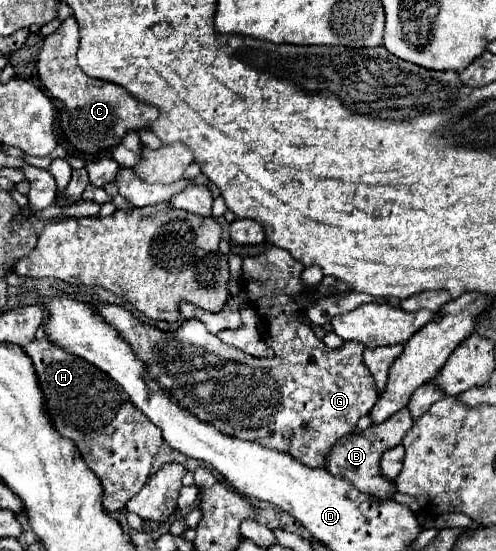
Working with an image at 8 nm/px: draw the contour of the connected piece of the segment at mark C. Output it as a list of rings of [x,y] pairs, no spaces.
[[[71,16],[59,26],[55,34],[45,38],[41,52],[37,56],[37,76],[41,80],[43,90],[59,102],[57,136],[61,146],[67,148],[67,154],[71,156],[93,160],[107,154],[111,148],[119,146],[127,132],[139,132],[149,128],[155,116],[159,116],[159,110],[151,104],[135,102],[135,98],[127,94],[123,86],[83,74],[83,70],[77,68],[75,60],[77,46],[79,26],[77,20]]]

